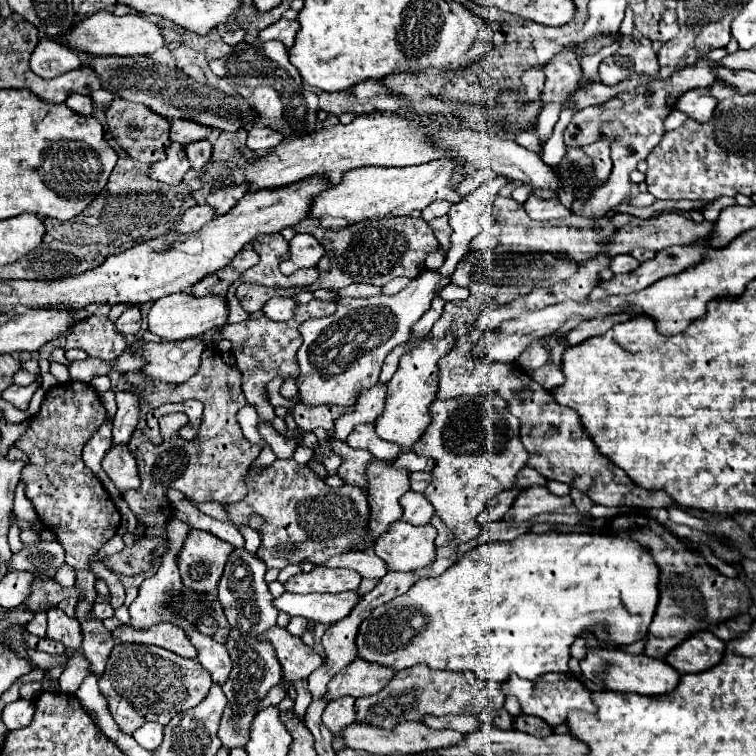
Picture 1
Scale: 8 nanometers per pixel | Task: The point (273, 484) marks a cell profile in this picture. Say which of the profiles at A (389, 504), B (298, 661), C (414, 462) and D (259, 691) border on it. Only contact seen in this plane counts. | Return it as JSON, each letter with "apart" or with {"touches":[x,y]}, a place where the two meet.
{"A":{"touches":[371,516]},"B":"apart","C":"apart","D":{"touches":[262,559]}}

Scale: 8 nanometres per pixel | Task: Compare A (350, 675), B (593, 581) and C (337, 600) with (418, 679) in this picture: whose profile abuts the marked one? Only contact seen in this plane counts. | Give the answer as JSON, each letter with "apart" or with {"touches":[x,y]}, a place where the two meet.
{"A":{"touches":[380,690]},"B":{"touches":[450,670]},"C":"apart"}

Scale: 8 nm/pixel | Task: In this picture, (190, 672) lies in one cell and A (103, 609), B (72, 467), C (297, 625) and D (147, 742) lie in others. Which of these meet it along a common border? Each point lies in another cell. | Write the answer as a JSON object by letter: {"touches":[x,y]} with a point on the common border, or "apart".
{"A":"apart","B":{"touches":[107,659]},"C":"apart","D":{"touches":[146,722]}}

